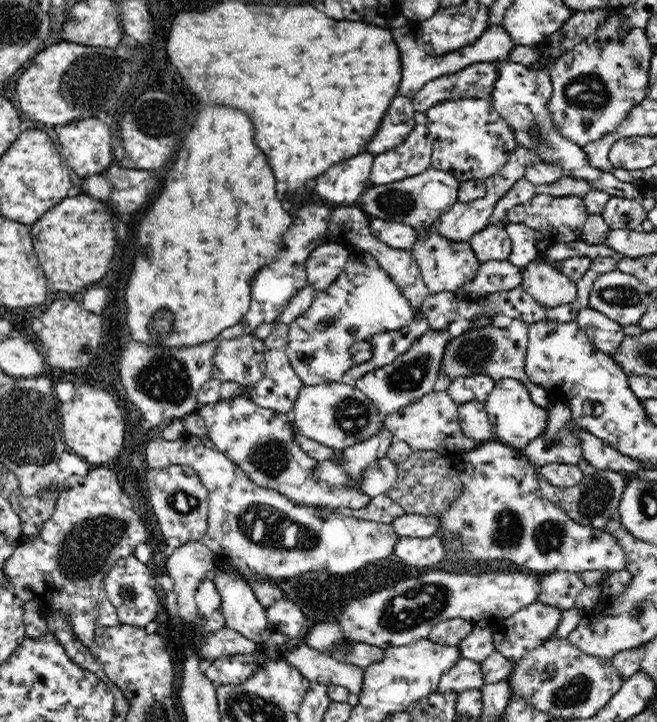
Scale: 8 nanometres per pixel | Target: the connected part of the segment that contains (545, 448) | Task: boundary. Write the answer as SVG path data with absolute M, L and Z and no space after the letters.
M550 403L547 407L549 412L548 423L546 423L546 432L538 436L536 440L530 441L522 451L529 458L529 461L537 468L545 464L578 464L583 459L582 447L579 443L579 437L575 436L573 428L573 418L569 405L564 403Z

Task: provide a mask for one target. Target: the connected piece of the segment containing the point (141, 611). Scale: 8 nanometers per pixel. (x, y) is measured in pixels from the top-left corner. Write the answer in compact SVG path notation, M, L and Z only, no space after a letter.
M134 554L118 559L105 576L106 598L116 607L121 624L144 628L148 622L155 620L160 610L160 598L152 588L152 573Z

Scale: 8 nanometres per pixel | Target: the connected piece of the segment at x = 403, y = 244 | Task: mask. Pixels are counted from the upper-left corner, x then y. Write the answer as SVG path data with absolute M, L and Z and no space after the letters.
M371 217L370 223L372 234L384 242L384 244L394 249L412 250L412 246L414 246L417 238L416 228L375 217Z

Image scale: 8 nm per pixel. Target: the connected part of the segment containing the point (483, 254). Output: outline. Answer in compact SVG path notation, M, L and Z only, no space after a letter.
M490 225L470 237L471 249L480 262L506 260L511 251L511 240L504 227Z

